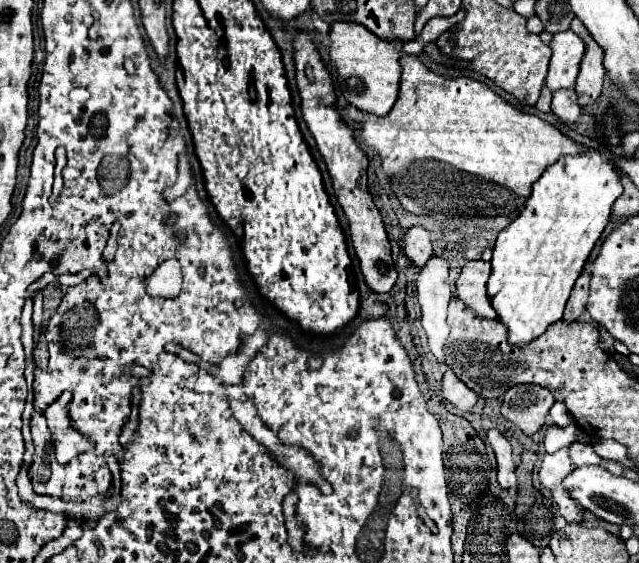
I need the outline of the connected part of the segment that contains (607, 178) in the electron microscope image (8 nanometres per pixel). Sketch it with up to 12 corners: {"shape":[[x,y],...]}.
{"shape":[[564,155],[500,231],[488,297],[512,345],[562,319],[620,171]]}

